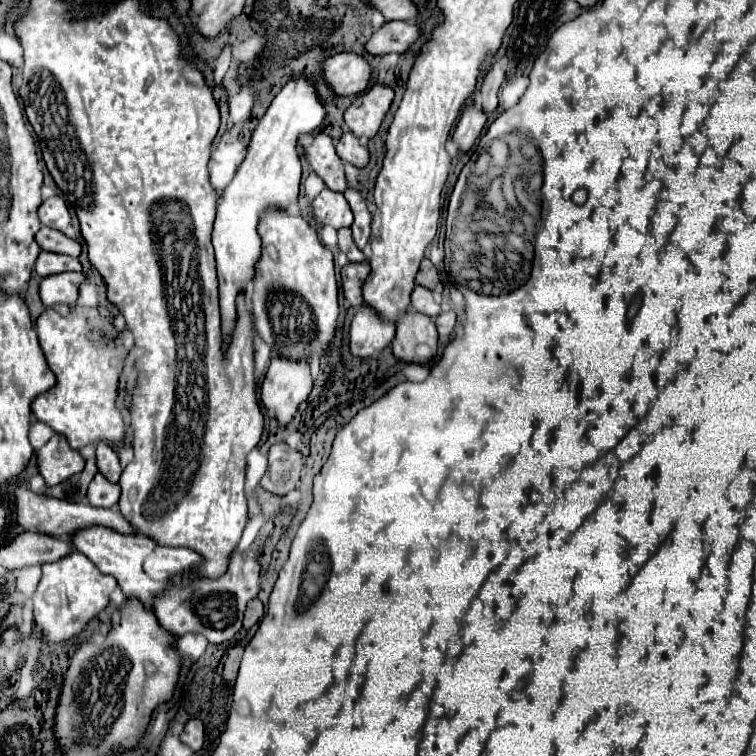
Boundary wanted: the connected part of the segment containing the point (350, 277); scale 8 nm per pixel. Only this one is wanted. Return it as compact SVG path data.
M359 262L359 264L347 264L341 270L341 284L343 284L343 294L349 300L349 304L353 308L363 306L363 284L369 276L371 268L367 262Z

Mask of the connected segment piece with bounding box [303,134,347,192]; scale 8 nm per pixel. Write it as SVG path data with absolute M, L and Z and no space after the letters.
M317 134L315 140L303 148L305 158L317 172L317 176L327 184L329 190L333 192L343 192L347 188L345 184L345 172L341 168L341 160L335 154L333 140L325 134Z

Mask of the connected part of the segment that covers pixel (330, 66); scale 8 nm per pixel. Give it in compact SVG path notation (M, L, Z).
M343 52L327 58L321 68L321 78L337 96L357 96L367 88L369 64L363 56Z

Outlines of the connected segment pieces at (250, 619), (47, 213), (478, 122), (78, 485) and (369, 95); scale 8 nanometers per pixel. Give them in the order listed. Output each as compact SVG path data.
M253 598L249 604L247 604L247 610L245 610L245 618L243 618L243 628L251 628L253 624L257 624L257 620L263 616L263 604L259 598Z
M51 196L39 206L39 220L41 224L55 228L55 230L65 230L71 224L71 214L61 196Z
M467 104L461 112L461 118L455 126L455 132L451 136L451 140L457 144L459 154L467 154L471 150L471 146L475 144L475 140L479 138L483 126L487 122L487 116L481 114L479 106L475 104Z
M87 460L81 474L77 474L71 480L65 480L65 482L49 488L47 494L51 498L61 498L61 500L67 500L67 502L81 502L87 494L87 486L89 486L89 482L93 480L95 474L97 474L95 460Z
M375 82L367 92L357 96L345 110L347 128L353 130L355 136L373 138L391 102L393 102L393 90L387 84Z

